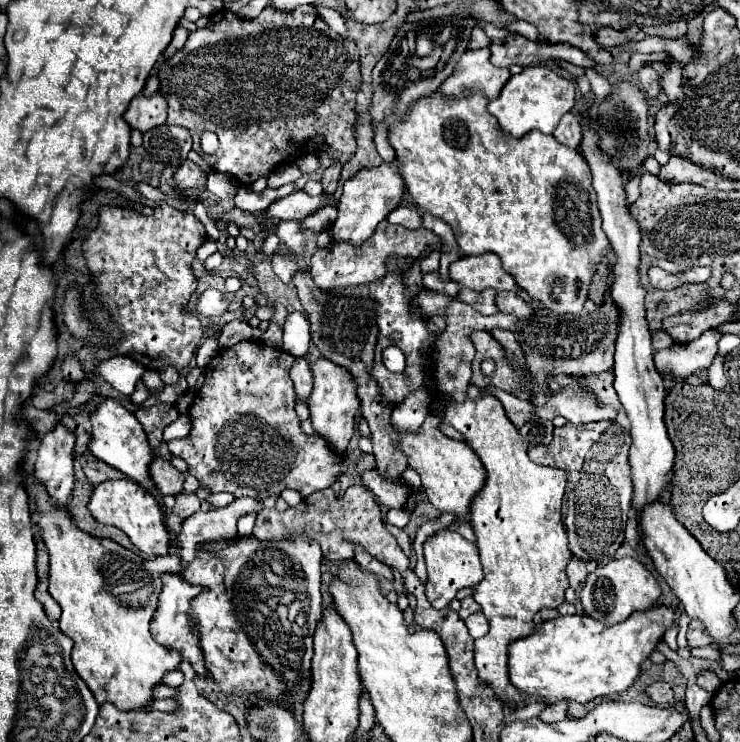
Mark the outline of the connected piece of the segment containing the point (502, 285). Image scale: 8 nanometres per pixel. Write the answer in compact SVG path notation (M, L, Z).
M487 252L481 256L461 256L449 268L451 280L463 284L469 290L483 292L493 288L495 292L517 292L515 278L503 268L501 260Z

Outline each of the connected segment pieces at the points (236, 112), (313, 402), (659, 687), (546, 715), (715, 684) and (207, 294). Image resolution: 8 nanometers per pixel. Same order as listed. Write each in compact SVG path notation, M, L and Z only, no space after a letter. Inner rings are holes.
M271 4L265 6L265 10L253 18L253 20L241 20L235 12L231 10L219 10L213 14L213 18L209 20L207 28L201 28L201 30L195 30L189 34L185 46L169 60L165 60L159 68L159 78L161 78L161 88L159 92L165 94L167 102L169 102L169 118L167 118L167 124L175 124L175 126L183 126L191 132L193 136L193 150L197 154L201 154L215 172L223 172L223 174L229 174L231 178L235 178L239 184L243 186L251 186L257 178L267 178L269 172L277 166L277 164L283 164L283 162L291 162L295 158L299 158L305 150L305 144L315 138L315 136L323 136L325 138L325 144L337 152L343 152L343 154L351 154L355 152L355 138L353 138L353 128L355 128L355 122L357 122L357 112L355 112L355 96L361 88L361 72L359 72L359 50L355 46L353 40L333 32L327 22L323 22L317 14L315 14L315 8L313 6L297 6L293 8L291 12L283 14L281 10L273 10ZM203 132L215 132L217 138L219 138L219 148L215 150L215 154L205 154L203 148L201 148L201 134Z
M319 358L311 364L313 372L313 394L309 398L309 412L311 422L317 434L327 438L337 454L345 454L345 448L353 436L355 430L355 416L359 410L359 398L357 398L357 382L349 370L337 366L335 362L329 362L327 358Z
M655 682L647 688L647 696L657 702L657 704L673 704L675 698L673 698L673 690L667 682Z
M557 702L553 706L547 706L539 714L539 720L543 720L545 724L555 724L555 722L565 718L565 708L567 708L567 702Z
M701 670L701 672L697 674L697 684L699 684L703 690L707 690L709 694L715 694L715 692L719 690L719 686L721 686L721 680L717 678L717 674L715 674L713 670Z
M215 288L205 290L199 298L199 304L197 304L197 312L207 316L207 318L221 316L221 314L227 312L227 308L229 308L229 300Z

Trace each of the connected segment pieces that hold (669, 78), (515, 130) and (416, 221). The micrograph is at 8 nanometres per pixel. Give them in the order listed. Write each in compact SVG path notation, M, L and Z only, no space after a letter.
M669 60L667 64L669 64L669 68L667 68L667 74L663 74L663 78L661 78L661 86L663 86L669 100L681 98L681 74L683 74L683 68L675 60Z
M529 66L523 72L509 78L503 86L499 98L489 102L489 112L497 118L503 132L521 138L531 130L541 130L545 134L553 134L563 114L567 114L575 106L575 84L557 76L553 70L545 66Z
M403 206L395 208L395 210L389 214L387 220L389 220L391 224L397 224L397 226L403 226L403 228L409 228L409 230L421 228L421 216L419 216L419 212L411 210L411 208L403 208Z

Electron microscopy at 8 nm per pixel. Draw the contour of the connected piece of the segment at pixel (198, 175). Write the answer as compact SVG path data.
M185 160L185 164L175 172L175 184L179 188L203 188L207 182L207 176L195 166L191 160Z

